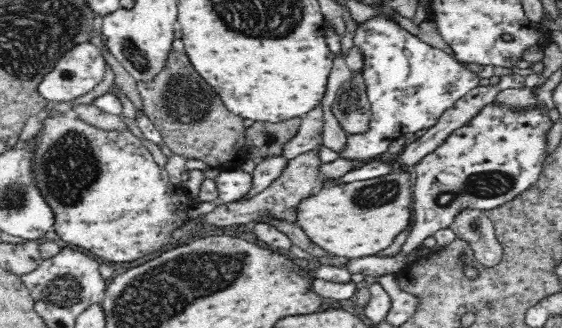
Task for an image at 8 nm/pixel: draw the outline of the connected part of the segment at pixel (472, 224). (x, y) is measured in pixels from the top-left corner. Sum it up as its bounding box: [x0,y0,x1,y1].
[450,209,503,268]

